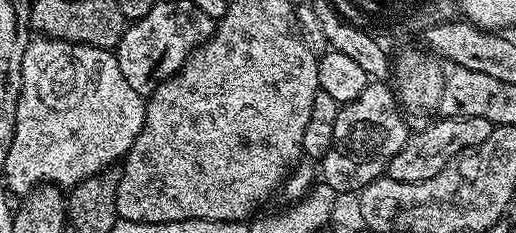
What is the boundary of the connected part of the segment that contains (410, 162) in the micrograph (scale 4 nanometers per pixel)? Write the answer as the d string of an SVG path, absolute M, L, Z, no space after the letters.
M447 116L438 118L432 124L414 131L411 139L405 143L405 148L391 158L387 175L399 182L427 182L427 178L435 178L443 166L451 163L462 152L477 148L487 138L491 138L494 124L487 122L487 118L471 118L470 116Z

